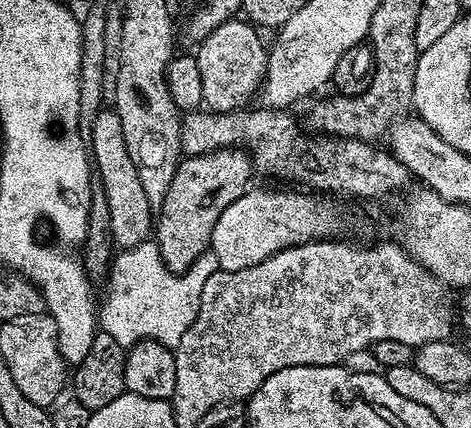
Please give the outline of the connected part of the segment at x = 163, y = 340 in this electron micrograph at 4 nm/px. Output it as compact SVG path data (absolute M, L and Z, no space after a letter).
M153 239L139 243L130 249L120 250L112 258L111 268L107 274L109 290L105 293L105 302L102 300L99 305L100 328L107 335L112 335L115 343L126 347L135 346L146 339L168 347L177 346L179 339L183 339L187 327L191 327L199 311L203 283L207 283L207 279L216 269L217 260L213 258L212 252L208 252L201 256L187 272L172 273L163 263L163 257L159 255L159 247Z

